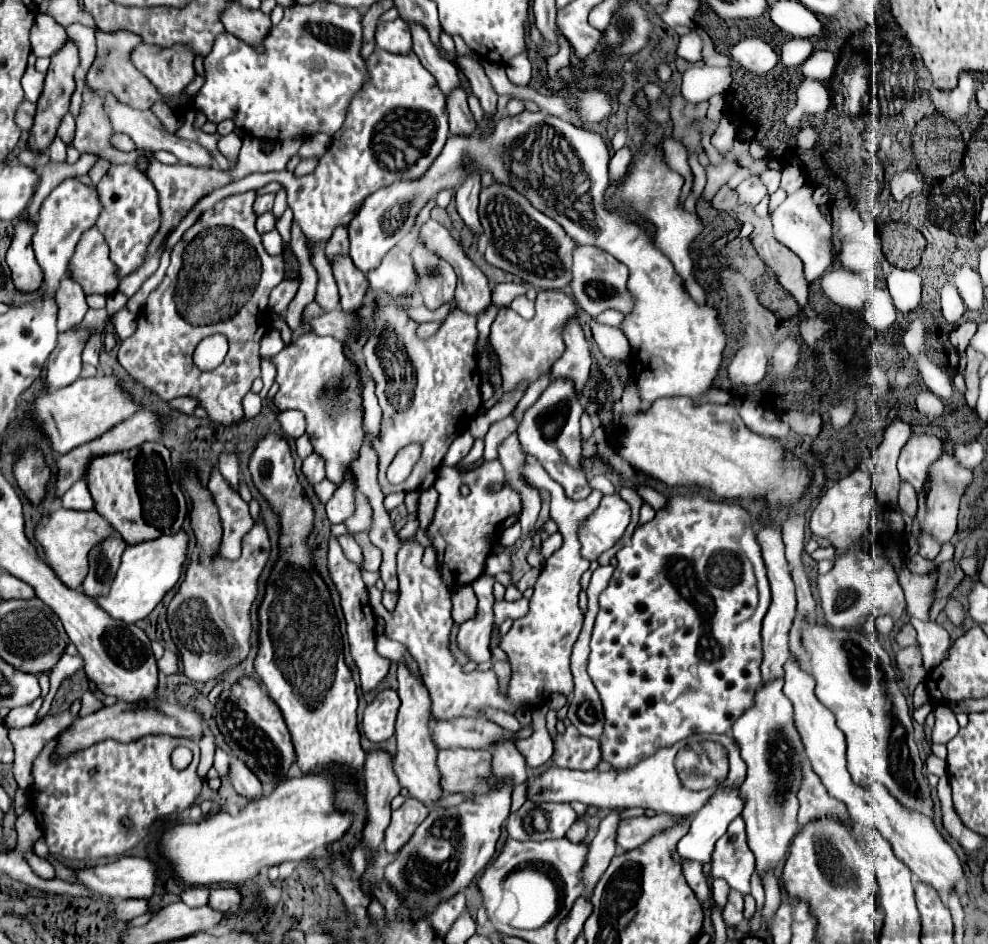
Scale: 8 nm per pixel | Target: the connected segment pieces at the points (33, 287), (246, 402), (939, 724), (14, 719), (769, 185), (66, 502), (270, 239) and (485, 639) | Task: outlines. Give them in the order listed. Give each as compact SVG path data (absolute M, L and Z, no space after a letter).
M19 223L15 227L13 243L7 251L7 263L11 267L11 277L15 289L21 293L33 293L43 285L43 271L35 259L31 239L35 235L33 223Z
M249 391L243 398L242 406L245 419L249 421L259 414L262 407L262 399L259 394Z
M947 705L935 707L935 727L933 727L933 743L947 745L959 731L959 723L955 713Z
M43 697L35 699L33 703L29 705L23 705L23 707L15 707L9 711L9 715L5 717L9 725L15 725L15 727L25 727L25 725L33 725L35 719L37 719L37 713L41 709L41 703L43 703Z
M767 170L760 175L758 178L766 186L768 193L774 193L780 187L781 173L773 170Z
M81 479L77 481L63 497L61 497L61 503L65 509L79 509L79 511L89 511L95 507L93 503L93 497L89 493L89 487L87 483Z
M273 229L273 231L269 231L269 233L261 235L261 237L263 237L265 249L267 249L271 255L281 255L281 253L283 253L283 241L281 241L277 229Z
M483 575L481 579L475 581L475 595L479 599L477 605L477 615L469 621L465 621L459 627L459 647L463 653L469 655L469 659L483 663L487 661L489 655L489 645L491 645L491 629L493 629L493 583L495 579L491 575Z

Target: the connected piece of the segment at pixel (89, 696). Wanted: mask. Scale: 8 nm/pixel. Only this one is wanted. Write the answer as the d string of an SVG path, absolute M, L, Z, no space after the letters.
M87 691L87 693L83 693L83 707L81 707L81 715L89 715L89 713L95 713L95 711L99 711L103 707L103 703L91 693L91 691Z

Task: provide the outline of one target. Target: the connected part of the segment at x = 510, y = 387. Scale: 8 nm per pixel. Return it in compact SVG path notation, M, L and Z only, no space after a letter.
M539 291L535 301L535 317L531 321L521 319L509 307L503 307L497 313L491 325L491 343L499 351L503 363L503 391L515 391L523 381L531 385L541 375L547 375L551 371L551 365L565 351L563 329L571 319L577 319L577 303L571 295L565 295L561 291Z

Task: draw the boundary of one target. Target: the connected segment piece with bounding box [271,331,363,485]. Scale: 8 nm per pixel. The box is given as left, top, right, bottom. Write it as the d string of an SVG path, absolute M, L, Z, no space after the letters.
M309 331L299 339L295 337L289 347L271 359L277 365L275 381L279 383L279 391L273 397L275 405L281 411L299 409L305 413L307 435L315 451L325 459L327 477L339 485L363 441L363 419L357 415L357 407L361 407L357 375L353 375L353 367L343 355L341 341Z

